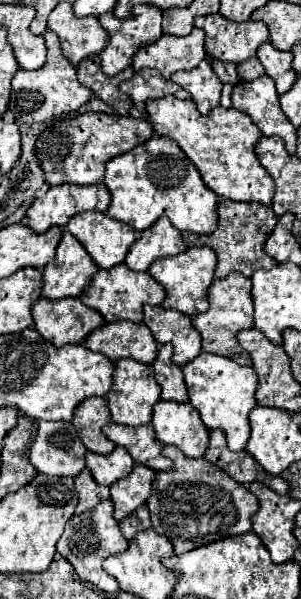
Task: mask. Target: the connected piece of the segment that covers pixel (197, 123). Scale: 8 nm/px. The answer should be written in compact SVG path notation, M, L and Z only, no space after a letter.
M174 95L148 101L146 113L156 135L176 141L200 171L204 185L218 197L234 201L258 201L264 205L272 203L274 181L254 153L254 145L258 143L262 133L248 115L232 107L216 107L214 111L210 111L210 115L200 115L192 99L178 99Z

